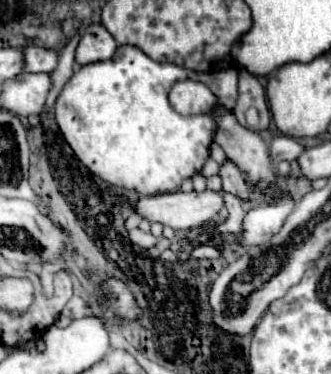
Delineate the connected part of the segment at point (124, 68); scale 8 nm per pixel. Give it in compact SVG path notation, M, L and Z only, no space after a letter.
M119 45L113 59L103 63L83 65L71 81L65 83L61 95L55 101L55 119L65 137L65 141L75 151L77 159L103 181L133 189L139 195L159 195L179 191L185 179L191 179L201 171L205 161L209 159L209 145L213 143L213 135L217 129L217 121L211 115L201 117L183 117L169 105L169 91L177 79L195 79L209 85L211 91L219 97L221 105L233 111L237 101L237 69L225 69L215 73L199 73L187 71L185 67L173 63L157 63L151 57L143 55L139 47Z

